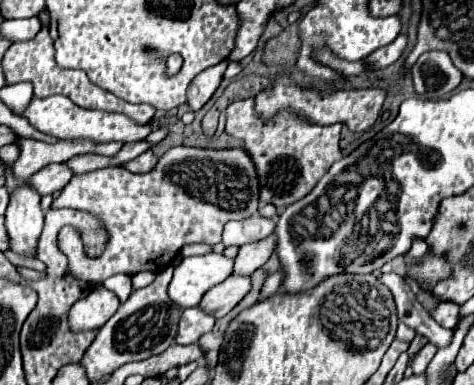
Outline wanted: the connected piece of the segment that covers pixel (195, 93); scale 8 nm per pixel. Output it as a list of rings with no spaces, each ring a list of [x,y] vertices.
[[[224,59],[220,65],[208,67],[202,73],[198,73],[192,81],[192,85],[188,87],[188,105],[192,111],[198,111],[216,91],[216,87],[220,85],[220,79],[224,75],[228,67],[228,59]]]

